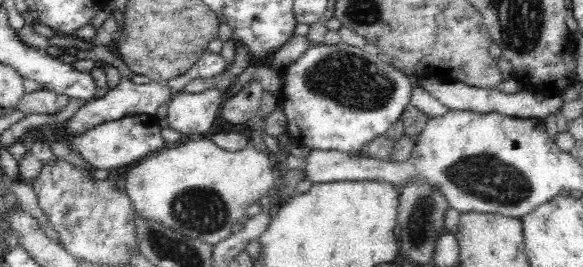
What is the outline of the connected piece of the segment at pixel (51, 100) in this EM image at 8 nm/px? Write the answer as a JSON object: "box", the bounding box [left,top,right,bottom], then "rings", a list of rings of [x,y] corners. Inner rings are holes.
{"box":[18,89,71,115],"rings":[[[38,89],[24,93],[19,98],[18,110],[24,115],[47,114],[54,115],[64,110],[71,98],[65,94],[58,94],[48,89]]]}

